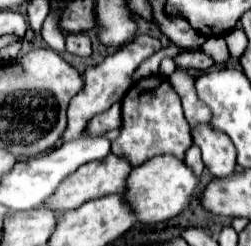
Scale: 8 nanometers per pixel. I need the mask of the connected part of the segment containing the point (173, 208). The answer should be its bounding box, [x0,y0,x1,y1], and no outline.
[127,155,199,223]

